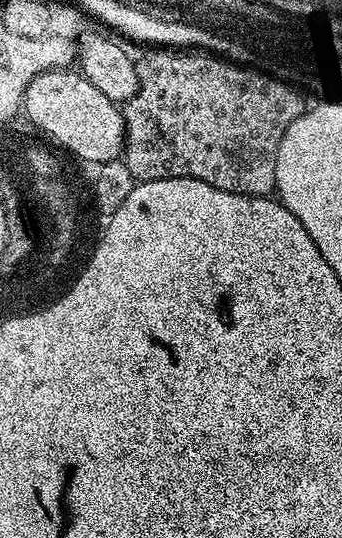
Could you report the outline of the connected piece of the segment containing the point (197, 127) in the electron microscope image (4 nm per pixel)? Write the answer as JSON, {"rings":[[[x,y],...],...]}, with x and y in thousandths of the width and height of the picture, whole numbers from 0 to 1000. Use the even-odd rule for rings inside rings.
{"rings":[[[436,93],[418,106],[404,106],[395,128],[406,171],[354,201],[365,247],[354,297],[371,305],[398,338],[564,331],[681,361],[789,366],[804,357],[810,271],[822,271],[827,253],[804,249],[804,238],[787,230],[792,223],[775,223],[769,208],[781,204],[775,197],[792,197],[792,180],[827,186],[839,165],[626,112],[477,102],[459,93]]]}

